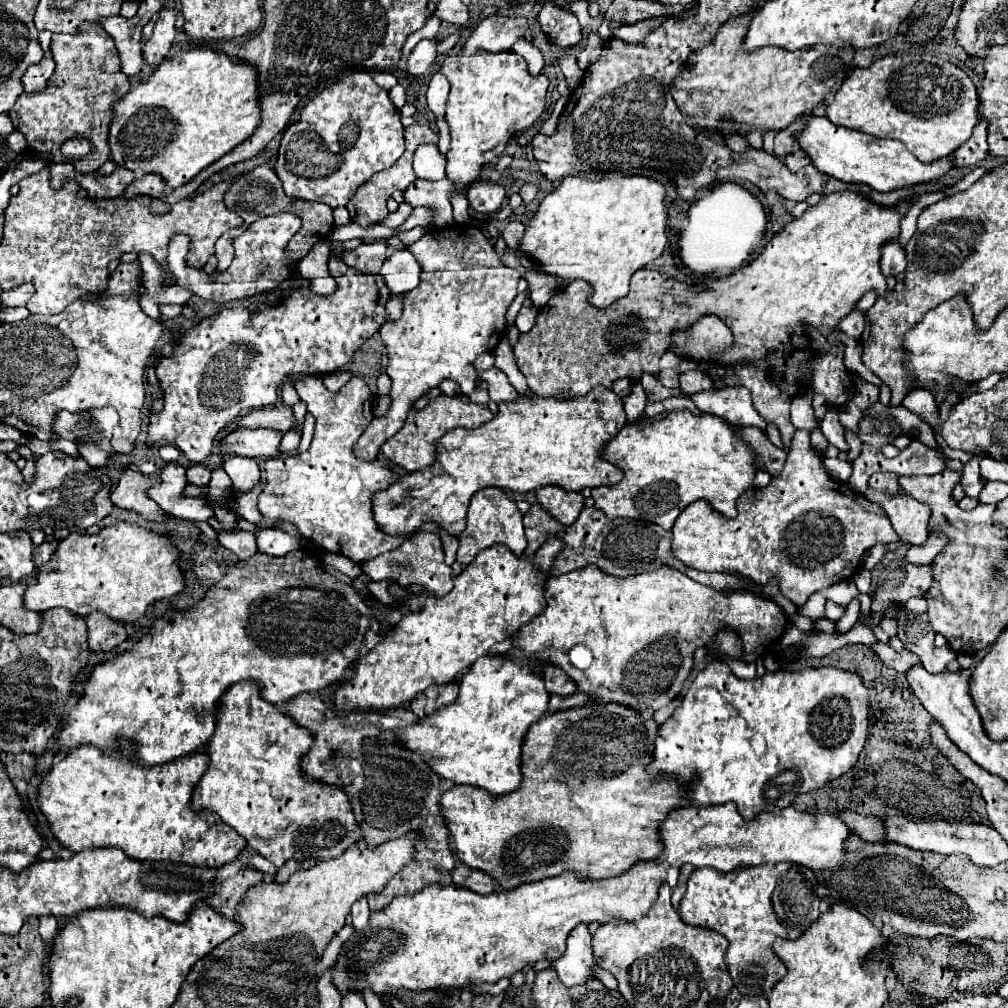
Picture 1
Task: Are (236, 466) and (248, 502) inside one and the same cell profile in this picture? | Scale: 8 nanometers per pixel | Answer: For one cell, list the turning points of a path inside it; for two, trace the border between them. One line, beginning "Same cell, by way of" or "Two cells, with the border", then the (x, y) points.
Two cells, with the border (233, 492), (237, 495), (248, 493), (262, 482)

